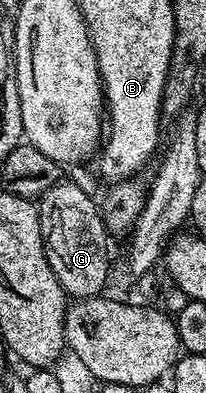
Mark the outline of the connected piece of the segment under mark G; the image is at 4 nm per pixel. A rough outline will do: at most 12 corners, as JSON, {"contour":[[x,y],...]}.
{"contour":[[60,180],[37,205],[45,257],[66,295],[106,287],[98,203]]}

